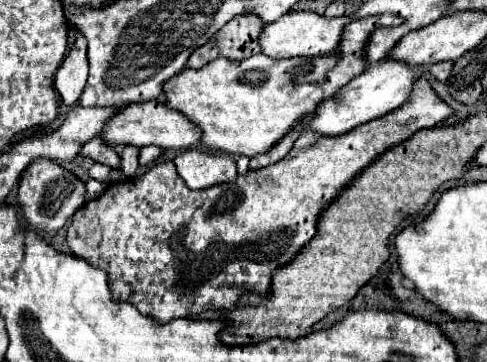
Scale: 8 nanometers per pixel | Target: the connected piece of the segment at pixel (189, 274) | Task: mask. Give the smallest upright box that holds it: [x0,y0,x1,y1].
[67,76,455,324]

